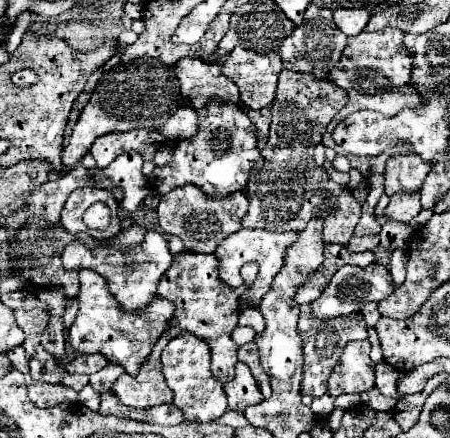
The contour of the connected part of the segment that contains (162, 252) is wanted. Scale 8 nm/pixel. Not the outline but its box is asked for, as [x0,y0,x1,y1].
[62,229,174,313]

